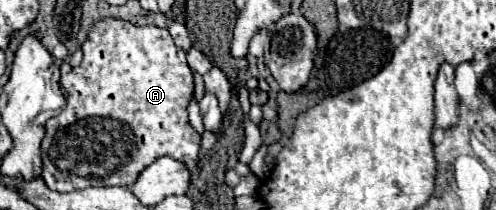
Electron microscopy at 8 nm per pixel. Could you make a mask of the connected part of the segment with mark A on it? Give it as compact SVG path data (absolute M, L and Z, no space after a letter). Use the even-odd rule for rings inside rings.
M100 18L98 22L92 24L92 28L90 28L90 32L88 32L88 36L82 44L82 52L84 52L84 58L82 58L80 66L72 68L66 76L60 78L60 84L68 92L68 104L66 104L64 110L60 110L54 118L50 118L46 122L46 138L42 140L42 146L40 146L40 156L42 156L42 164L44 164L42 178L44 178L44 182L50 190L72 192L72 190L82 190L82 188L88 188L88 186L132 186L132 182L136 182L140 172L160 156L170 156L170 158L176 158L184 164L198 158L200 134L196 134L194 128L188 122L188 104L190 104L192 94L194 94L194 80L192 80L190 66L186 62L184 50L174 44L174 40L172 40L172 36L168 34L166 28L134 26L132 22L126 22L126 20L120 20L120 18Z

